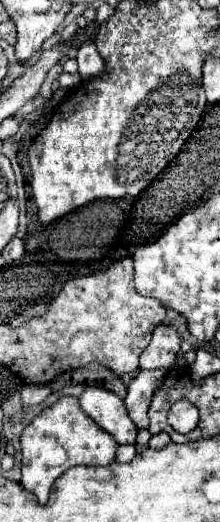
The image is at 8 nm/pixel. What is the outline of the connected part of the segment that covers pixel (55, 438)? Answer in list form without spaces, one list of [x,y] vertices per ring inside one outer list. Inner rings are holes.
[[[65,396],[59,398],[53,406],[45,408],[39,416],[35,416],[21,434],[21,486],[33,492],[39,504],[47,504],[53,482],[69,468],[85,464],[85,466],[107,466],[115,462],[117,442],[111,434],[103,432],[79,406],[77,398]]]

